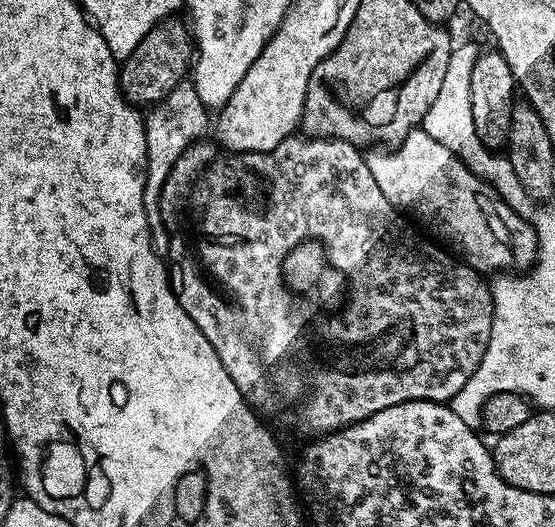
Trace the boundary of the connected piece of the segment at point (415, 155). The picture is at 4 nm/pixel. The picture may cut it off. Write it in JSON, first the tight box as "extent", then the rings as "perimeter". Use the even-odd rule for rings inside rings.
{"extent":[365,128,537,272],"perimeter":[[[424,128],[411,131],[396,148],[370,149],[365,154],[365,163],[367,168],[371,168],[375,184],[379,184],[383,196],[387,196],[389,203],[410,219],[413,217],[415,221],[421,222],[422,231],[430,230],[441,244],[460,255],[465,265],[471,269],[478,272],[486,272],[485,270],[525,272],[536,263],[537,231],[522,215],[515,213],[498,196],[497,191],[473,172],[459,155],[452,154],[443,144],[439,144],[439,140],[431,140],[431,136]]]}

